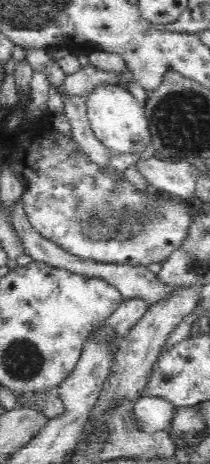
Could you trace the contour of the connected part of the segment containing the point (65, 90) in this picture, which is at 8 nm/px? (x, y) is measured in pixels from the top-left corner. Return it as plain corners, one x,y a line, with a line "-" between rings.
89,64
73,74
66,75
57,91
66,102
74,97
84,97
98,83
117,81
116,76
106,71
99,71

